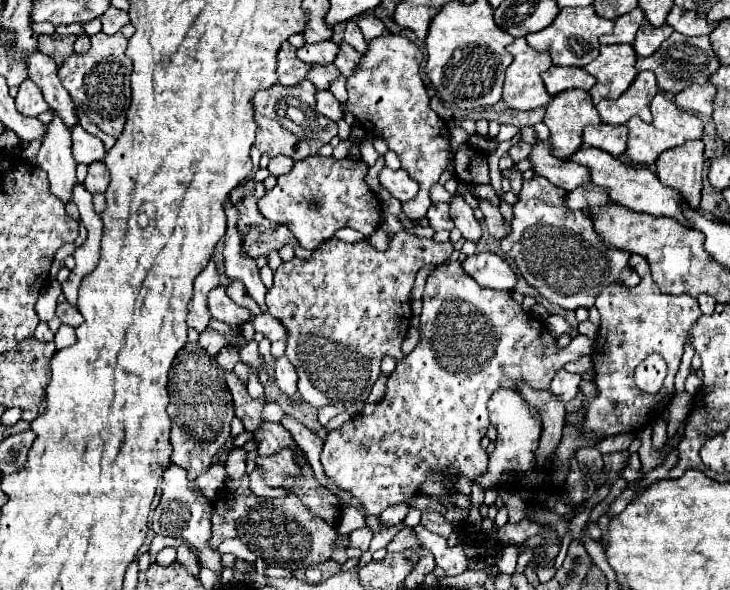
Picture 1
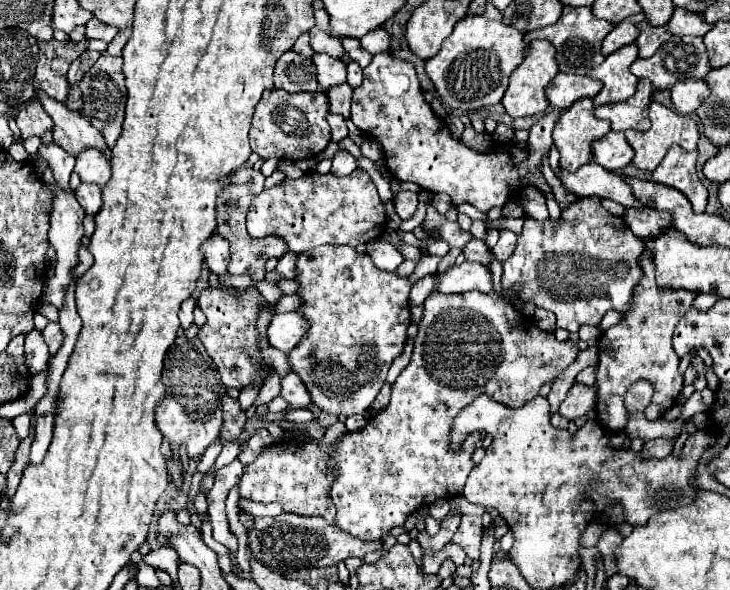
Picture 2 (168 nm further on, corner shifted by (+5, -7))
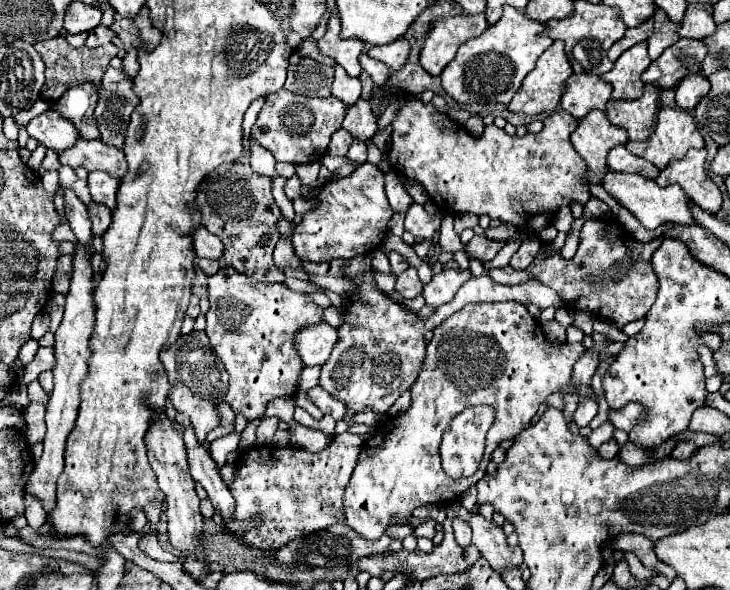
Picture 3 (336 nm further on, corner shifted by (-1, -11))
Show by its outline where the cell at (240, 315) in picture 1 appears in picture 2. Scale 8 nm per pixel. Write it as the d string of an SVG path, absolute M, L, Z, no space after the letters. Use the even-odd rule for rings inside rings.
M251 287L251 289L239 291L239 299L237 299L223 289L205 289L201 293L201 297L197 299L197 303L199 303L201 311L207 315L207 323L199 329L197 337L205 345L211 359L215 361L225 387L243 389L251 383L251 379L257 371L261 371L259 381L265 381L271 367L263 363L263 359L257 351L257 331L255 331L259 305L267 303L261 297L261 293L255 287Z

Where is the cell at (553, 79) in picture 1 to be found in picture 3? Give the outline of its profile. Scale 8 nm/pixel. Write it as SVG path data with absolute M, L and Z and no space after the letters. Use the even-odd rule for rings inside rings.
M571 75L561 97L561 107L575 119L583 119L591 109L605 109L613 87L595 75Z

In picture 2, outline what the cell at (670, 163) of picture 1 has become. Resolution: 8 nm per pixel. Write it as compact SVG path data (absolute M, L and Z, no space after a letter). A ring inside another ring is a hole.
M673 145L653 171L653 181L681 191L691 201L693 211L703 213L707 205L707 189L697 177L695 159L697 151L687 153L683 147Z

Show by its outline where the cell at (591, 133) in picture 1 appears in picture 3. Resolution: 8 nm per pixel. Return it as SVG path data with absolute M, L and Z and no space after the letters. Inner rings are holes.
M623 145L611 149L611 153L607 157L607 165L611 171L617 171L617 173L639 173L649 179L659 177L659 169L653 163L649 163L643 157L631 155Z

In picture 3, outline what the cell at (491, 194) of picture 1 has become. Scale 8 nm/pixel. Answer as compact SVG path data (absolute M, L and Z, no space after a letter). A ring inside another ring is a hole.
M475 235L467 245L467 253L481 261L491 261L501 251L503 245L505 245L503 241L493 241L493 239L487 239L485 235Z

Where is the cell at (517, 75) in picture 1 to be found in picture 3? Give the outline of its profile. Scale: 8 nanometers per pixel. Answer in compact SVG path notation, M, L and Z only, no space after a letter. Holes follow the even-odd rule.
M555 41L539 59L537 67L523 79L523 87L515 93L515 97L509 103L509 111L513 113L527 113L527 115L537 115L537 113L553 113L555 107L559 105L559 99L565 91L565 81L571 77L573 69L571 63L563 51L563 43Z

